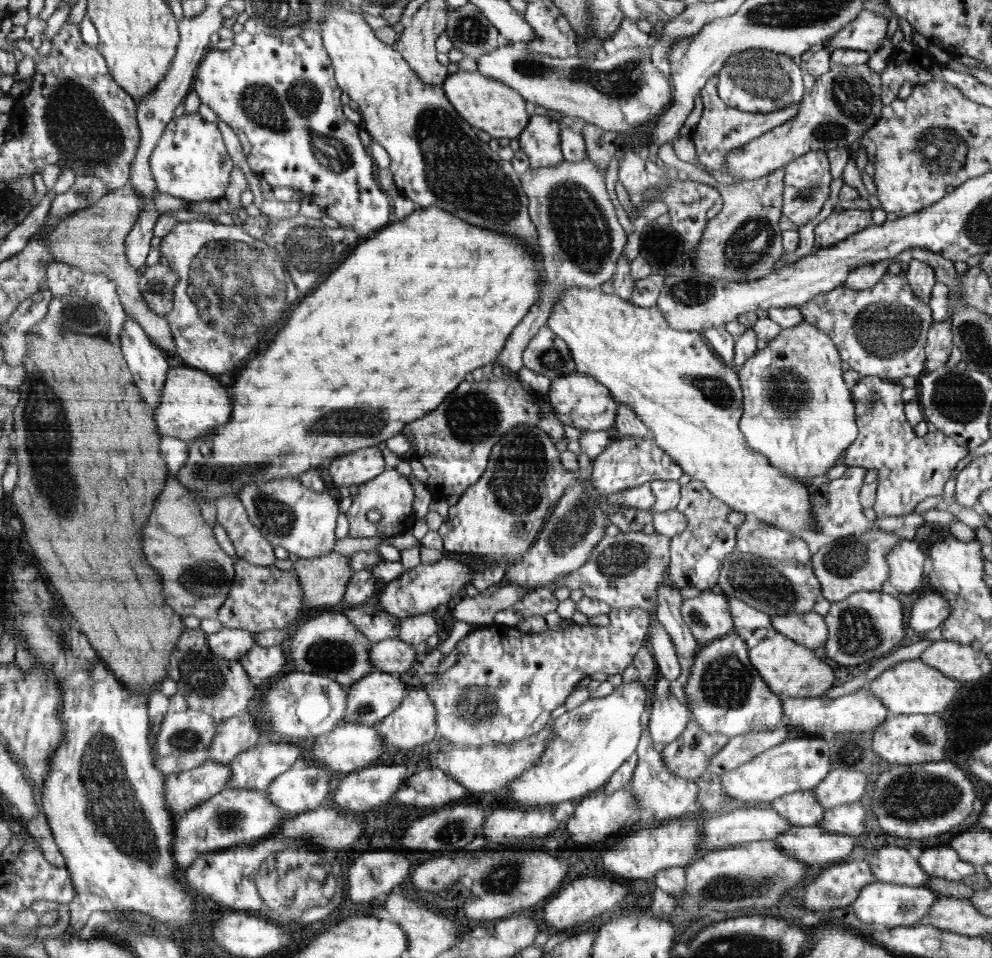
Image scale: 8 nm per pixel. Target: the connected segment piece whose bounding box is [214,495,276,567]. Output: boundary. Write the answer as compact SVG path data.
M226 496L214 503L214 506L217 509L217 522L232 541L238 559L258 567L275 564L272 544L249 520L245 506L238 497Z

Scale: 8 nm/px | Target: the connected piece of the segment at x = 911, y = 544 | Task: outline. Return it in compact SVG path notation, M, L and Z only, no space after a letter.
M901 540L886 554L888 580L898 592L919 589L926 572L926 551L918 541Z

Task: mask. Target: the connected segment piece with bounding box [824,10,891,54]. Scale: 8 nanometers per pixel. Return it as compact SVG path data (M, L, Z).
M862 10L851 22L827 42L828 50L856 50L874 54L887 36L891 20L868 10Z

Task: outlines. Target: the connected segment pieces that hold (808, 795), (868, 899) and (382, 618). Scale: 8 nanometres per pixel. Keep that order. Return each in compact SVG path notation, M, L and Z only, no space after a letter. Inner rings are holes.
M800 790L784 794L770 803L770 806L786 818L794 827L818 825L824 816L824 808L814 798L812 790Z
M876 881L862 888L852 905L854 914L862 922L876 924L877 928L889 929L919 924L923 916L928 913L930 905L936 901L936 898L938 896L932 890L928 890L926 886L910 887Z
M364 603L345 611L354 627L370 642L394 639L400 632L400 621L379 605Z

